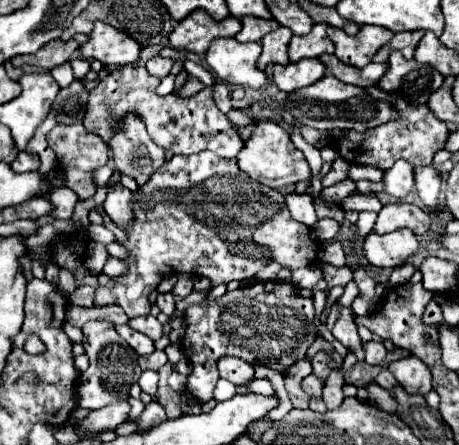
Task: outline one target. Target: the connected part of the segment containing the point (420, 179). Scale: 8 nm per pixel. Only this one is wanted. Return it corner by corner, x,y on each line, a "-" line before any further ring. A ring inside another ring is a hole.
414,167
414,179
416,179
416,189
422,199
422,203
428,209
438,207
438,193
440,193
440,173
434,167

